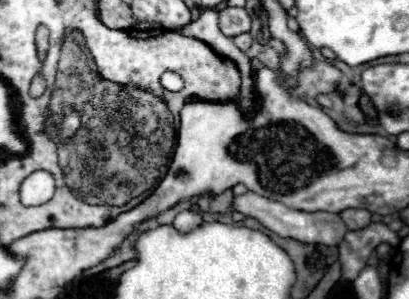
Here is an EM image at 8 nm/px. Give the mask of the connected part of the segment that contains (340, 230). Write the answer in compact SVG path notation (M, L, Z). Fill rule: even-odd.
M245 192L241 196L233 196L231 208L235 212L241 212L243 216L251 216L255 220L259 220L265 228L269 228L271 232L279 234L279 236L291 236L299 242L309 242L309 244L325 244L325 246L337 246L343 238L343 234L347 232L347 226L343 224L339 214L331 214L331 212L299 212L299 210L291 210L281 202L273 202L265 196L259 196L255 192Z

